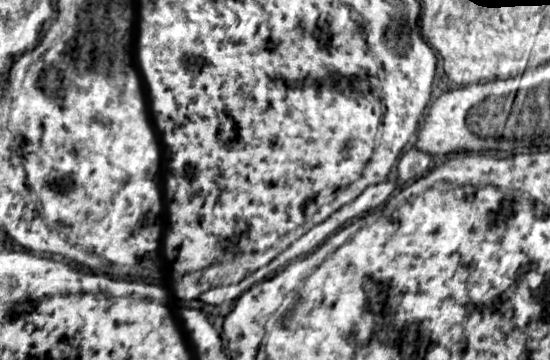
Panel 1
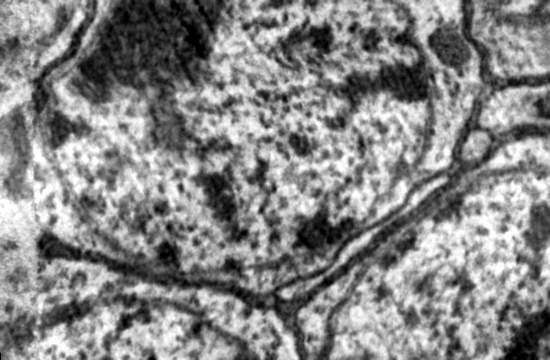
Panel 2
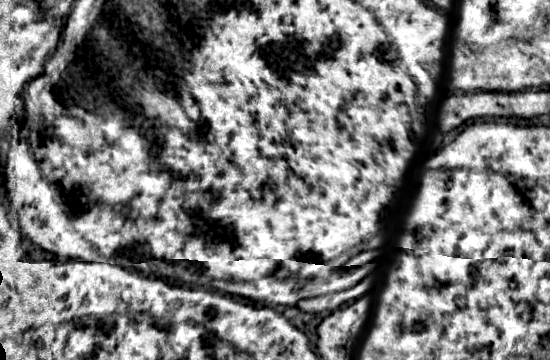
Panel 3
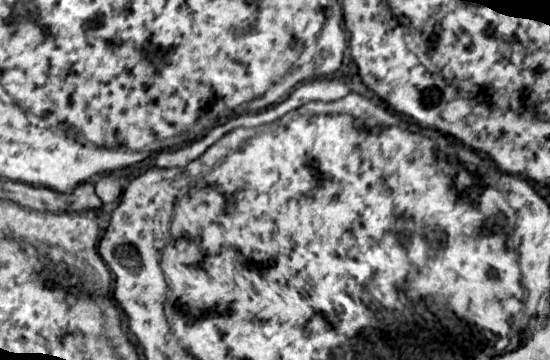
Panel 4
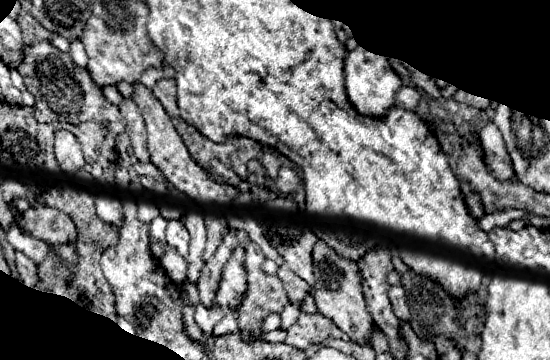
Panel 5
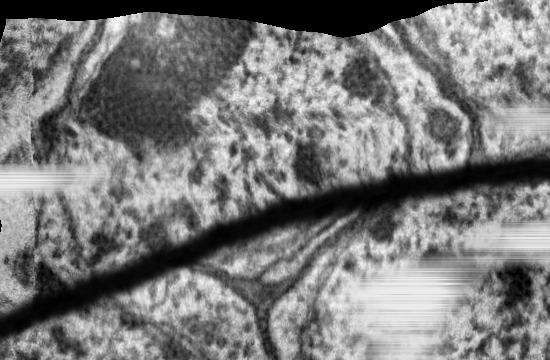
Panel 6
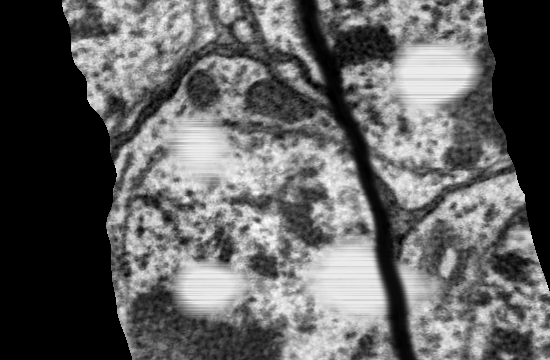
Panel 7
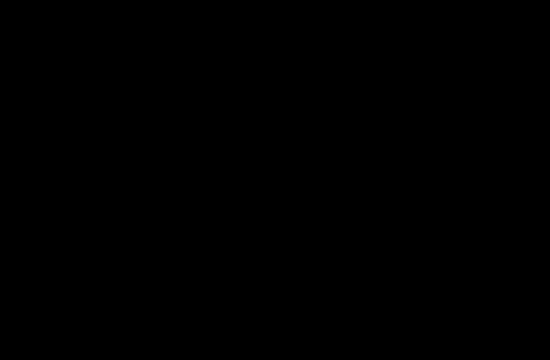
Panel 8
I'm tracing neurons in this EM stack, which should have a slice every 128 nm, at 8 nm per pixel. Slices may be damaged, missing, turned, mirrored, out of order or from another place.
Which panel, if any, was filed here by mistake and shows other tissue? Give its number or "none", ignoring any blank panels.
5

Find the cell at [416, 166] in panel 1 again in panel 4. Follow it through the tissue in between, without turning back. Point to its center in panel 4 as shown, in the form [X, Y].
[108, 188]

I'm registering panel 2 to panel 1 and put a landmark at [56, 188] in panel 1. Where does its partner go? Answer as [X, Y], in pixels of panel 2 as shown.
[95, 195]

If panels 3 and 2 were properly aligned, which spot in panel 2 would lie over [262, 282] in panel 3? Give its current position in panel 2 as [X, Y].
[243, 268]

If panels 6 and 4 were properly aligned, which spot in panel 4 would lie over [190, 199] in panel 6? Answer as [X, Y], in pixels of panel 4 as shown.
[395, 248]

